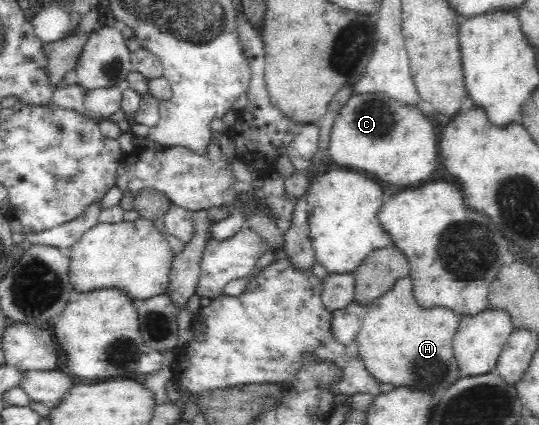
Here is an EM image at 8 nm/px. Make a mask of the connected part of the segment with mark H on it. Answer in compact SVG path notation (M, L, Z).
M410 278L399 279L391 291L366 309L364 323L356 337L358 357L377 383L429 393L432 397L435 388L448 388L459 381L460 367L453 347L459 318L441 307L431 311L421 309L413 295Z

